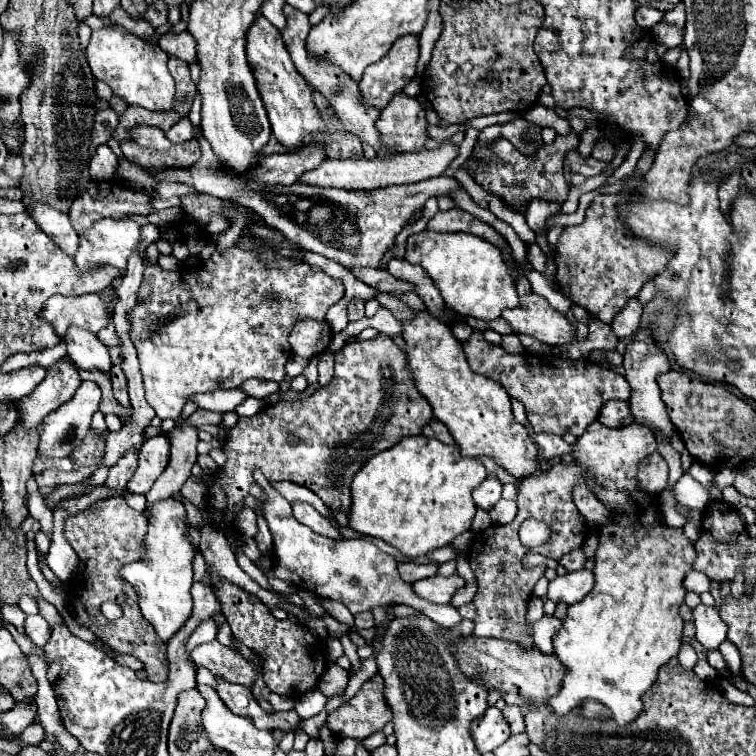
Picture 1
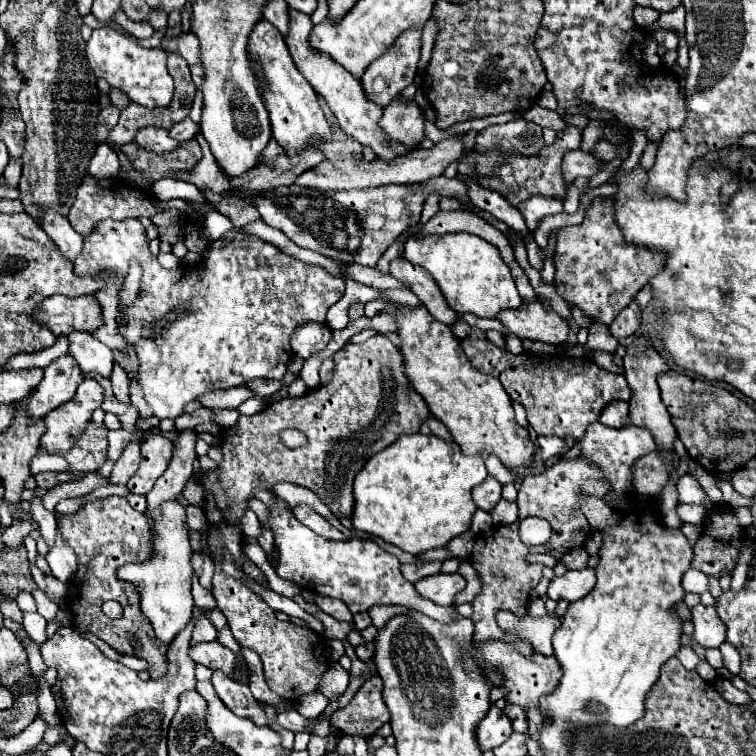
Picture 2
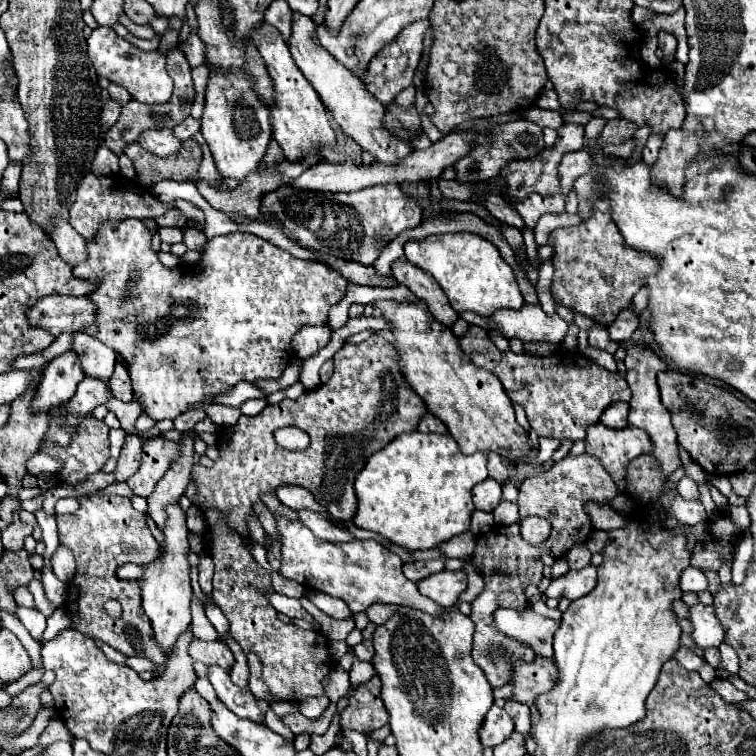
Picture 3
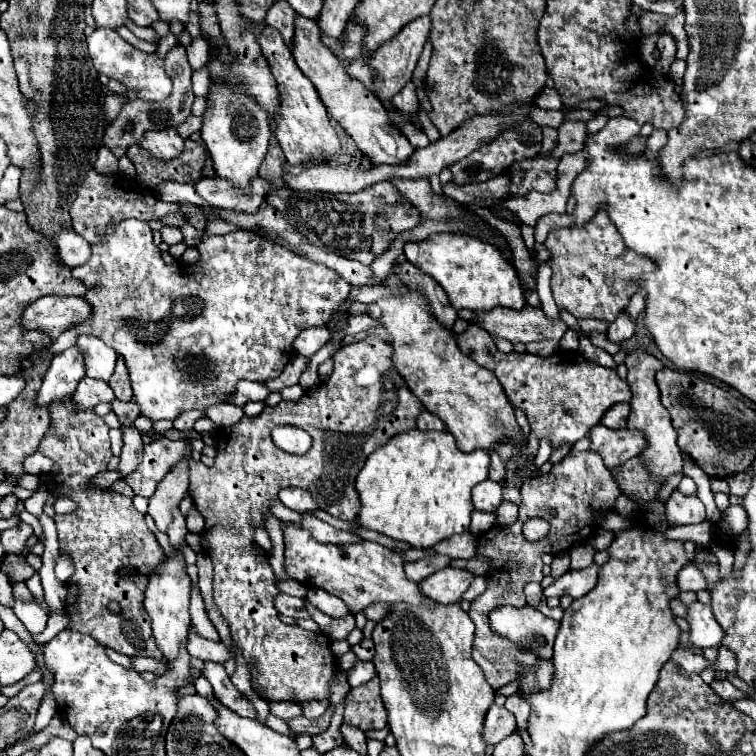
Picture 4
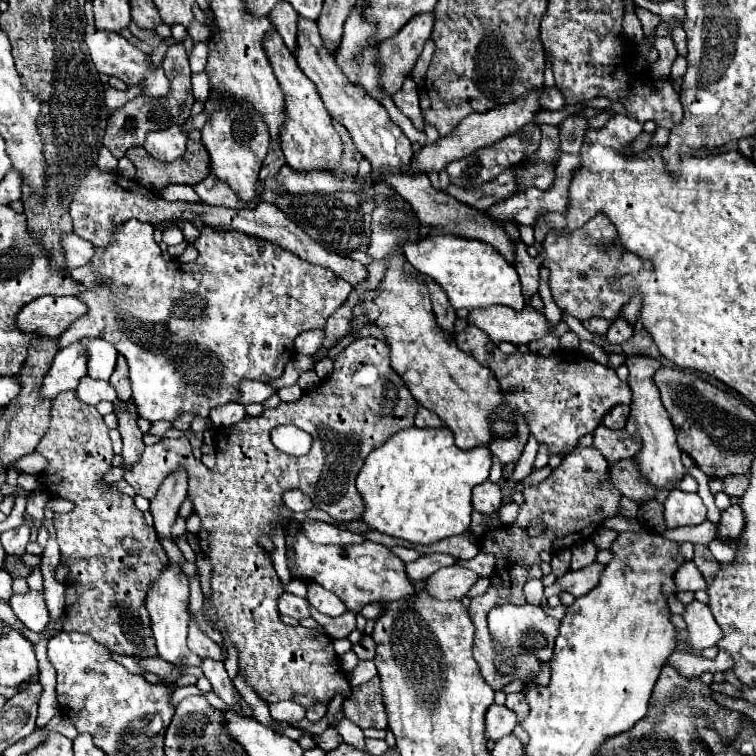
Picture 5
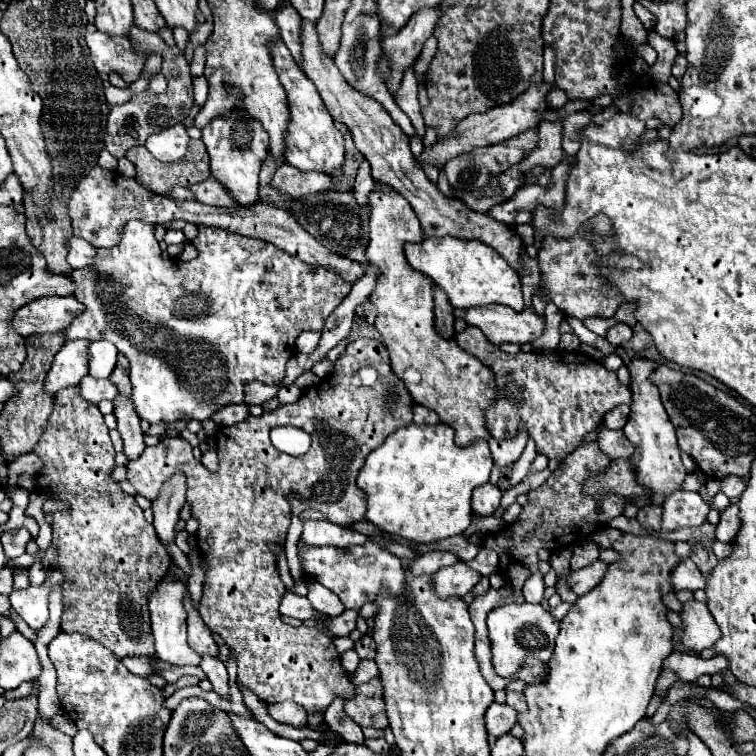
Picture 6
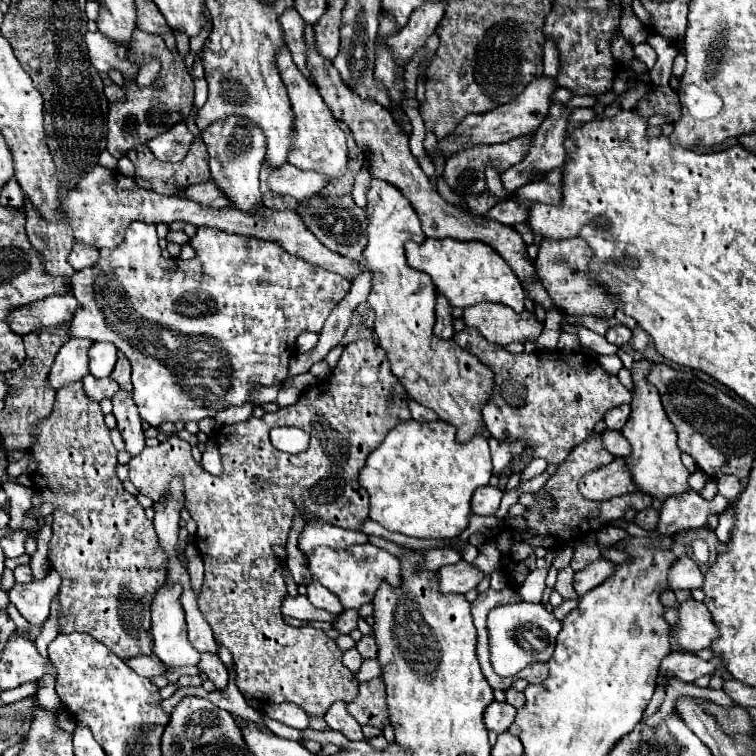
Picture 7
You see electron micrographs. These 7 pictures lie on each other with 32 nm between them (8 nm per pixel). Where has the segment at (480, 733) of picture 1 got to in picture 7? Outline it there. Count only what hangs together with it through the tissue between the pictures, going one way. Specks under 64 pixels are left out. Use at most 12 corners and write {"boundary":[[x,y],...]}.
{"boundary":[[494,700],[484,712],[488,730],[500,734],[512,726],[516,708]]}

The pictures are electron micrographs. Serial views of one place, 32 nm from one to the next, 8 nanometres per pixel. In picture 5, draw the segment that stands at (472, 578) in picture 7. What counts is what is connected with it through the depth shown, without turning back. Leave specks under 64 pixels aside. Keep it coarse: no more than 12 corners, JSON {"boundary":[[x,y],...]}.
{"boundary":[[464,566],[440,568],[428,578],[438,600],[462,598],[478,580]]}

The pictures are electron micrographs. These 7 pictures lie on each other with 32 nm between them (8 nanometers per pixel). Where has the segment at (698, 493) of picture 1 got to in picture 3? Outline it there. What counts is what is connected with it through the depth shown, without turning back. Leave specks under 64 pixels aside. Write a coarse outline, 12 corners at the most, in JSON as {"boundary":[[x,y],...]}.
{"boundary":[[688,476],[678,482],[684,498],[698,498],[698,486]]}

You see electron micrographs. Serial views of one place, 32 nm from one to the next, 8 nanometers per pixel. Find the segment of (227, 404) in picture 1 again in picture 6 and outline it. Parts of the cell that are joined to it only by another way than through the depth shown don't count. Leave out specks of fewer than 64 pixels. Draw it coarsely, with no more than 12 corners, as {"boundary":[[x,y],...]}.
{"boundary":[[248,382],[244,402],[264,404],[277,396],[277,385]]}

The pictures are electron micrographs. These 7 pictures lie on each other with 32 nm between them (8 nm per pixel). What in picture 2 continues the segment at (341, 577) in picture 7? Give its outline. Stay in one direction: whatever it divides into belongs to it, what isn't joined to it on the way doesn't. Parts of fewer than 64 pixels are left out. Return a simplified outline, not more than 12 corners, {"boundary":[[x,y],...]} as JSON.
{"boundary":[[270,508],[278,576],[346,602],[352,614],[422,598],[374,540],[332,542]]}

